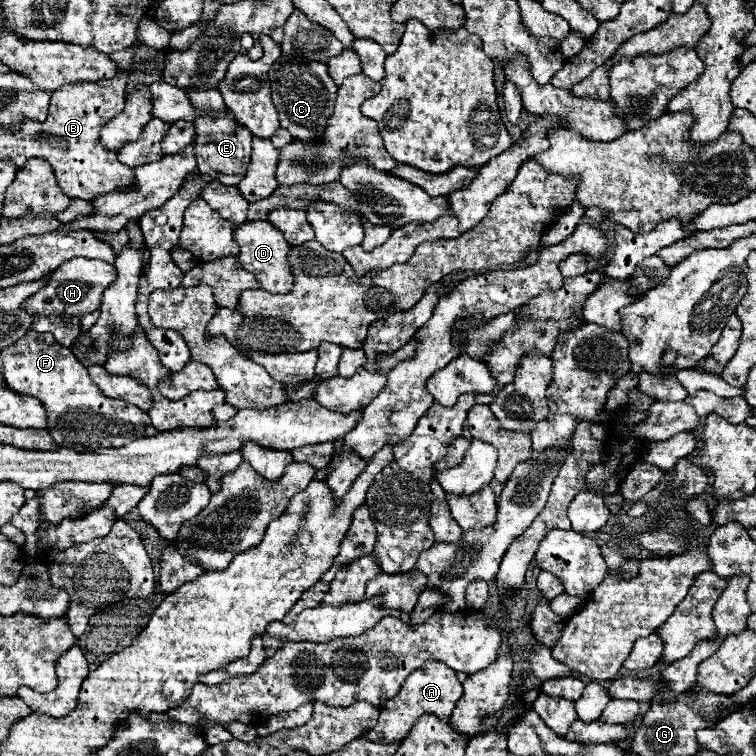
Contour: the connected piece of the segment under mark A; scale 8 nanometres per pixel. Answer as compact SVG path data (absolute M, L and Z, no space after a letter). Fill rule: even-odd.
M426 661L424 667L420 667L420 671L414 671L404 681L400 691L392 699L388 699L388 703L384 703L384 711L380 713L378 725L372 731L364 733L364 737L380 743L390 743L392 739L402 741L408 735L412 723L424 713L436 713L440 715L440 719L448 721L460 695L462 695L462 683L458 681L456 671L452 671L448 665L440 661Z

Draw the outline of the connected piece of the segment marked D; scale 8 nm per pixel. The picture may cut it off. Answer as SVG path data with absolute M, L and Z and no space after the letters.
M246 221L234 227L234 241L240 247L240 253L236 257L238 263L258 279L260 287L270 293L288 293L292 289L292 273L286 261L290 243L284 239L280 229L272 227L268 221Z

